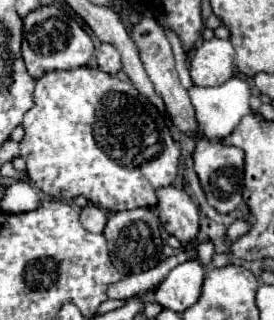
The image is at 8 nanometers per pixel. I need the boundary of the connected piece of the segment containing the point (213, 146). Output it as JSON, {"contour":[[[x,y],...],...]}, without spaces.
{"contour":[[[200,138],[194,150],[194,170],[200,178],[200,186],[206,194],[206,202],[220,214],[228,214],[242,202],[242,180],[244,180],[244,152],[222,142]]]}

